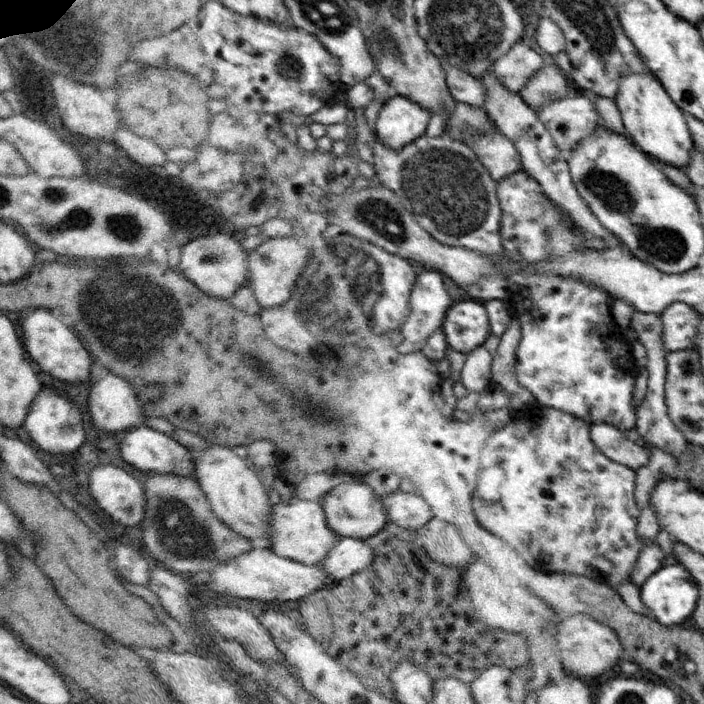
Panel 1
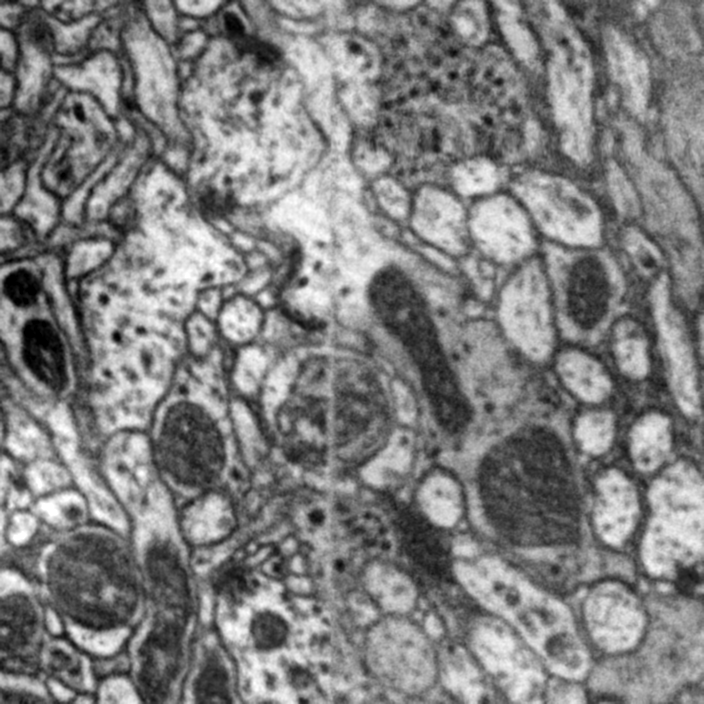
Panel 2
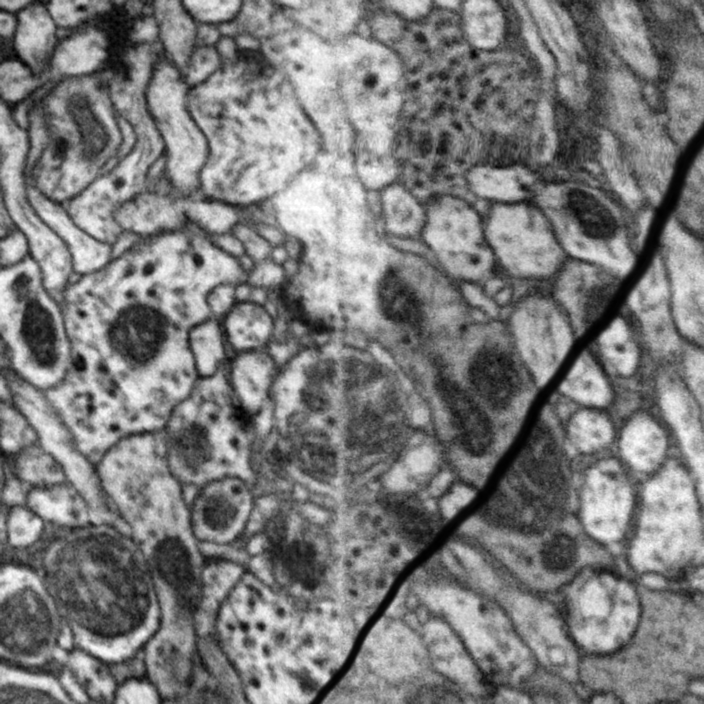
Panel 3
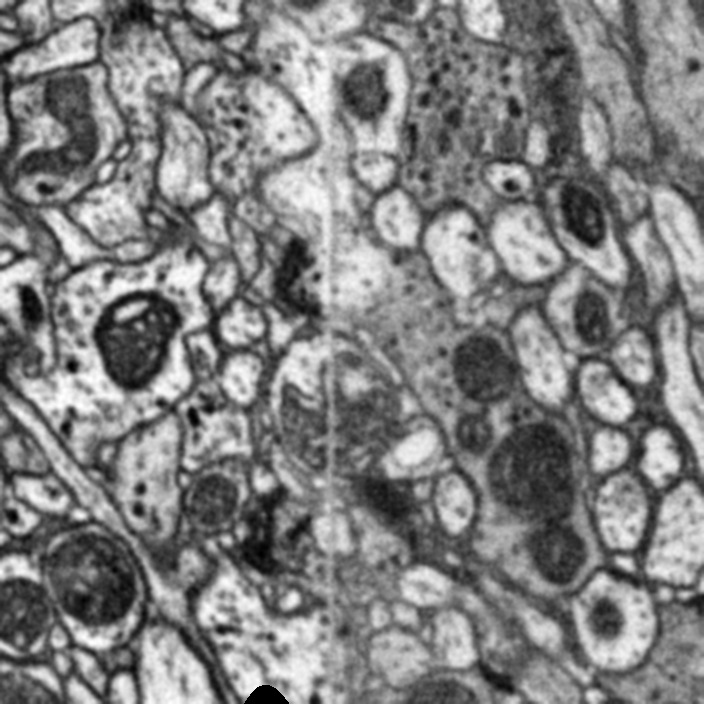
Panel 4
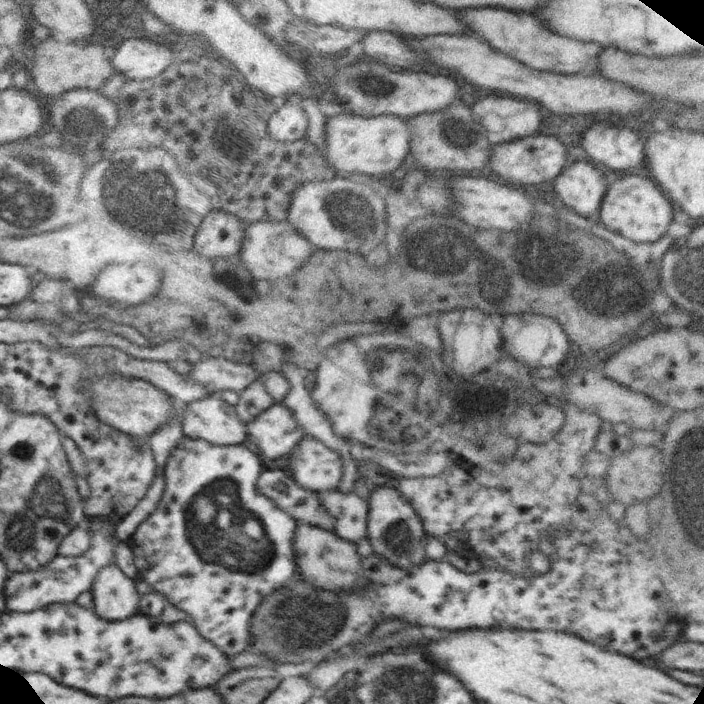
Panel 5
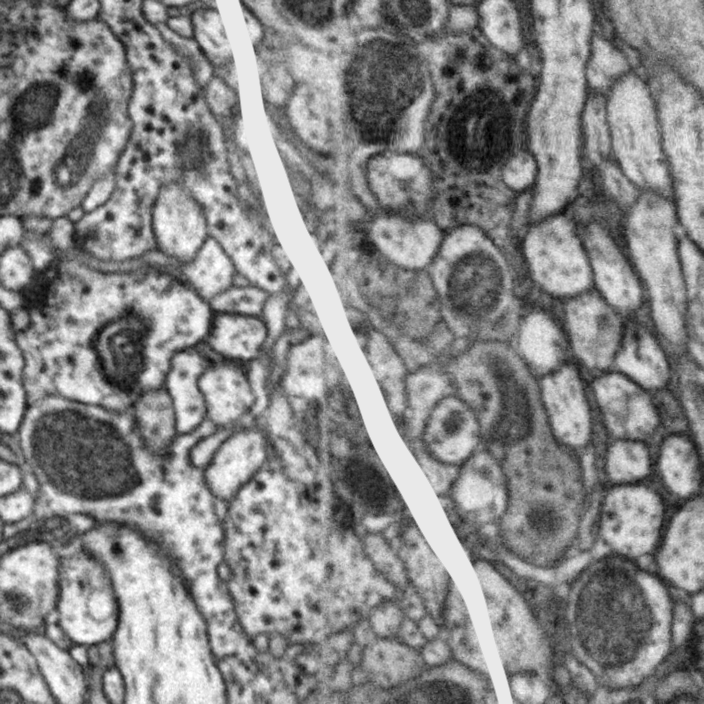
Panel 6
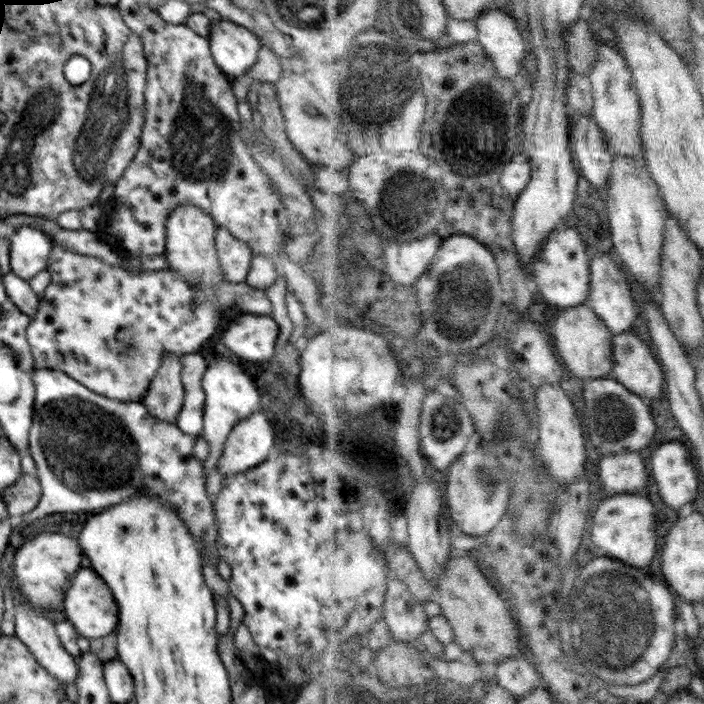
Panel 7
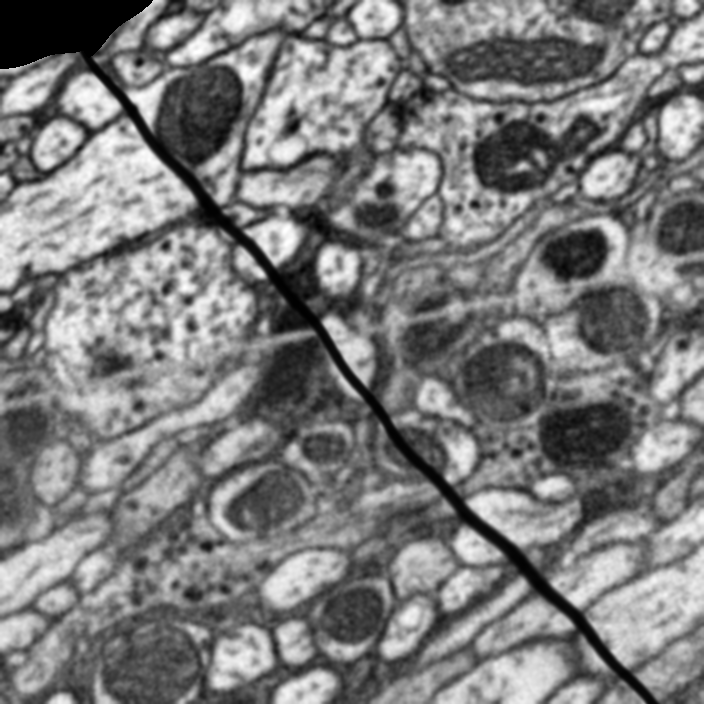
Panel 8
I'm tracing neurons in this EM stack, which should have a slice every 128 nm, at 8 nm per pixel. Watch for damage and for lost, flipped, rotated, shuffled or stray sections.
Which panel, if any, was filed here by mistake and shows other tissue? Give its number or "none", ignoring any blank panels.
none

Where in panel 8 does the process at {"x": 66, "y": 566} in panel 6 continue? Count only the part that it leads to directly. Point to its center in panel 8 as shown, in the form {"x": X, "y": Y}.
{"x": 57, "y": 141}

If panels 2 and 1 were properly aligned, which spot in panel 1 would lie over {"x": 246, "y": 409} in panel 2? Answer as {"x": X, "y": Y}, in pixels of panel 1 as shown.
{"x": 417, "y": 251}

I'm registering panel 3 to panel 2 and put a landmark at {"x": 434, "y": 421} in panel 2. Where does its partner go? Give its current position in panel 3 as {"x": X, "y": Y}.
{"x": 447, "y": 429}

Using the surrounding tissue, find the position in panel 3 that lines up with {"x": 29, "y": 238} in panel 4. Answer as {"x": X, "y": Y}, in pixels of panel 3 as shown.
{"x": 32, "y": 240}

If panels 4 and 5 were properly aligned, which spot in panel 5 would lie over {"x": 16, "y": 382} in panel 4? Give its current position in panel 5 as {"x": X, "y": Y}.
{"x": 199, "y": 653}

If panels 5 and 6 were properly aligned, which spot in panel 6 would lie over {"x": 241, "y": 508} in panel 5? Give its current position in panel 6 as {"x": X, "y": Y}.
{"x": 151, "y": 345}

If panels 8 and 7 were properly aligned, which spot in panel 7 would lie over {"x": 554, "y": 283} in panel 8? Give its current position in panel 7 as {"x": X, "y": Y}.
{"x": 325, "y": 133}

